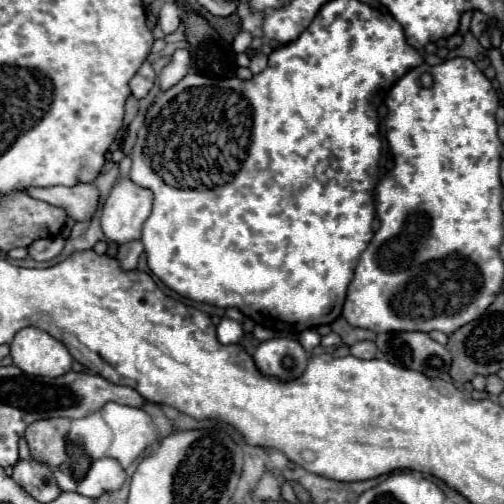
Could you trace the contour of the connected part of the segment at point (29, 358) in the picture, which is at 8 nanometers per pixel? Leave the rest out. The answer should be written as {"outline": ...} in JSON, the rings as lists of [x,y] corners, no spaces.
{"outline":[[[25,327],[15,335],[11,357],[21,371],[43,377],[65,375],[73,363],[65,345],[37,327]]]}

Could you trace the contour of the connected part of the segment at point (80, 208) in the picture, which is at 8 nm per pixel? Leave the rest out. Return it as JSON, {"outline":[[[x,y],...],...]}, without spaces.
{"outline":[[[77,183],[73,187],[29,189],[27,195],[63,207],[73,221],[89,221],[99,207],[99,189],[93,183]]]}

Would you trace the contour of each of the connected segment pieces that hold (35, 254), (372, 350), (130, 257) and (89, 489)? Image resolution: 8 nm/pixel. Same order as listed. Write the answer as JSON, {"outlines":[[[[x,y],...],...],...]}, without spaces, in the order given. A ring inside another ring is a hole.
{"outlines":[[[[55,235],[55,237],[47,237],[47,239],[37,239],[35,243],[29,245],[29,255],[35,261],[49,261],[55,259],[65,247],[65,237]]],[[[359,341],[359,343],[351,345],[351,355],[357,359],[375,359],[377,347],[373,341]]],[[[131,241],[131,243],[125,243],[119,247],[117,251],[117,259],[119,259],[119,265],[123,271],[133,271],[137,267],[137,259],[143,251],[143,245],[141,241]]],[[[99,459],[91,465],[87,475],[77,483],[77,493],[85,497],[101,497],[123,485],[125,471],[115,459]]]]}

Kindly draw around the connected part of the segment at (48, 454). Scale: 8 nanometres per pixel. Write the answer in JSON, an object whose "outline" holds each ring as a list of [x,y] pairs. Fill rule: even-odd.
{"outline":[[[41,419],[27,427],[25,437],[31,455],[49,465],[63,465],[67,461],[65,437],[69,433],[69,419]]]}

